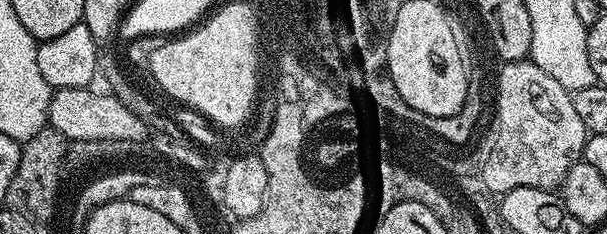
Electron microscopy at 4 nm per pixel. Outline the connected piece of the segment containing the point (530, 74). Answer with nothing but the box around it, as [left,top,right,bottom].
[485,58,587,194]

